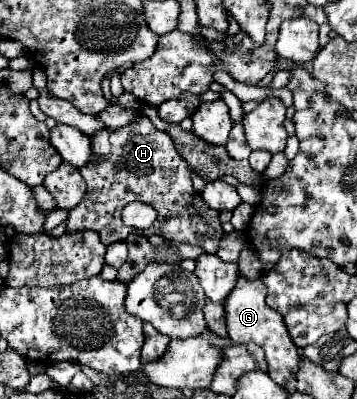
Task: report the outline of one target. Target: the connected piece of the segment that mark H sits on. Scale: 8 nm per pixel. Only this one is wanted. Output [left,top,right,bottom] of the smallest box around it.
[66,115,224,253]

